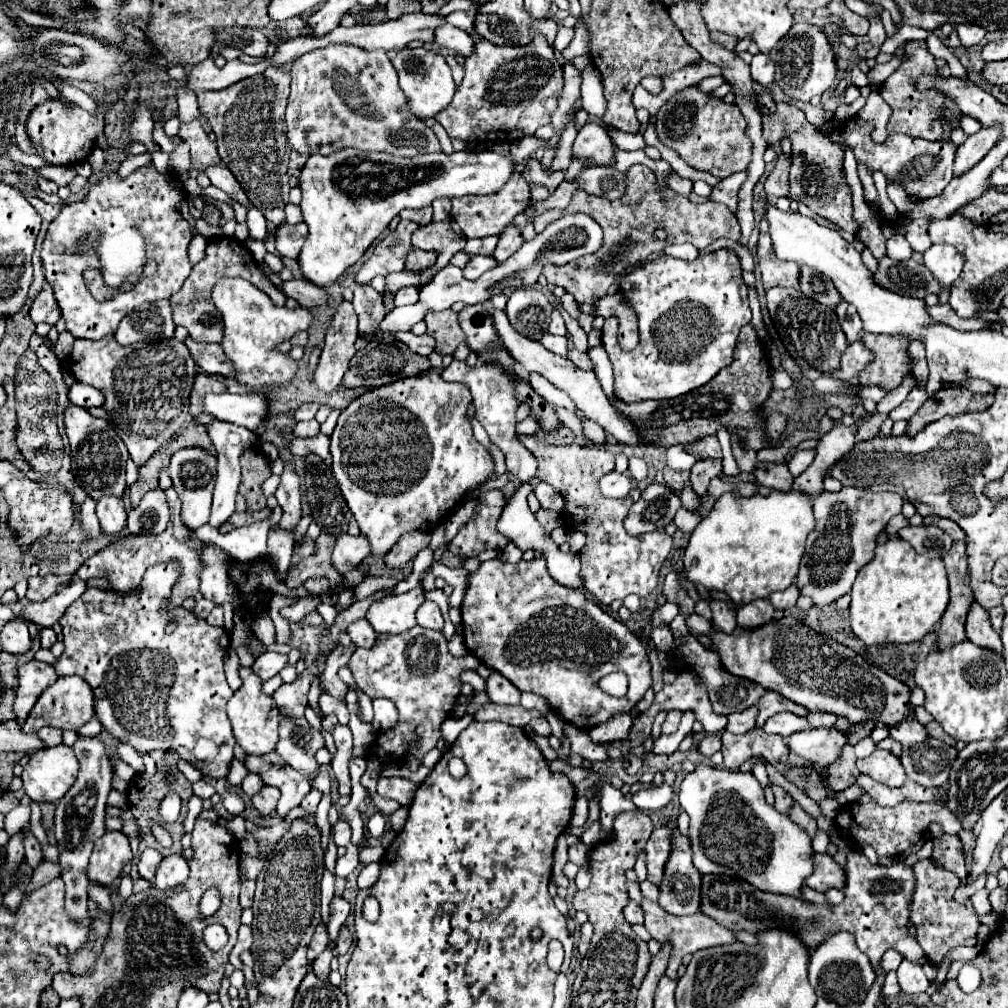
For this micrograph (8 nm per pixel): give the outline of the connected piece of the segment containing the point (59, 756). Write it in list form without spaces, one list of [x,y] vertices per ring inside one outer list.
[[[57,745],[35,751],[23,767],[23,789],[37,803],[57,803],[73,785],[79,763],[71,747]]]

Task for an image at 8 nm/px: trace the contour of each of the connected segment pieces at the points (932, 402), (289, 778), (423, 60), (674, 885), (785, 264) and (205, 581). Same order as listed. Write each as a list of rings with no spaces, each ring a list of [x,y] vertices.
[[[953,387],[953,389],[939,389],[935,397],[927,399],[917,415],[911,417],[907,423],[905,435],[913,437],[923,427],[927,427],[933,421],[939,421],[947,415],[963,415],[963,413],[977,413],[979,409],[987,409],[993,403],[993,395],[973,393],[965,387]]]
[[[275,751],[265,757],[247,757],[245,765],[249,771],[261,773],[267,785],[273,785],[281,791],[281,799],[277,803],[277,815],[283,819],[289,815],[291,809],[295,809],[303,801],[303,797],[311,789],[311,783],[301,773],[285,765],[285,761],[281,761],[281,757]]]
[[[401,49],[395,57],[393,57],[393,67],[399,73],[399,85],[403,89],[403,93],[407,95],[407,105],[409,111],[419,117],[419,119],[429,119],[435,117],[439,111],[445,109],[445,105],[451,103],[453,95],[455,95],[455,83],[451,77],[451,69],[445,63],[443,55],[429,51],[429,49]]]
[[[671,821],[671,827],[675,829],[675,839],[673,839],[673,853],[665,865],[665,877],[661,883],[661,895],[659,895],[659,905],[673,915],[691,915],[697,913],[701,907],[701,873],[697,873],[693,861],[691,861],[691,843],[687,837],[683,837],[675,823]]]
[[[767,233],[759,235],[757,261],[765,291],[771,287],[799,287],[799,265],[789,261],[777,261],[777,257],[773,257],[773,247]]]
[[[205,543],[201,551],[201,593],[205,599],[215,601],[221,605],[223,601],[229,599],[227,595],[227,585],[229,585],[229,563],[231,555],[217,547],[215,543]]]

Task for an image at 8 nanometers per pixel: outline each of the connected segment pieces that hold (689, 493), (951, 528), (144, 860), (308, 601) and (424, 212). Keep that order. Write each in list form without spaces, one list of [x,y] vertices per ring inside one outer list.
[[[685,487],[683,491],[681,491],[681,503],[683,503],[683,507],[685,509],[689,509],[689,511],[695,511],[697,507],[699,507],[699,503],[701,503],[701,499],[693,493],[693,489],[691,487]]]
[[[927,517],[925,521],[927,521],[927,523],[933,523],[933,525],[937,525],[937,527],[941,527],[953,541],[965,541],[965,533],[961,531],[961,527],[959,527],[955,521],[939,519],[939,517]]]
[[[145,849],[139,857],[139,873],[143,879],[151,881],[155,877],[155,871],[159,867],[159,863],[163,861],[163,855],[155,849]]]
[[[301,597],[295,605],[283,607],[283,609],[279,611],[279,615],[285,617],[285,619],[289,619],[289,621],[295,621],[295,623],[297,623],[297,621],[303,619],[309,611],[313,611],[319,601],[321,601],[319,597]]]
[[[425,207],[425,209],[407,209],[407,211],[401,211],[399,213],[399,217],[401,219],[411,219],[411,221],[415,221],[419,227],[425,227],[425,225],[429,225],[431,223],[431,207]]]

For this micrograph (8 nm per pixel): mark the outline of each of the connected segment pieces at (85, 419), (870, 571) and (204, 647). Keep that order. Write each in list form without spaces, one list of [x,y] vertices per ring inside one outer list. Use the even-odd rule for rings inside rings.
[[[69,403],[65,411],[65,431],[71,445],[71,469],[83,491],[95,501],[111,495],[123,497],[127,489],[125,463],[129,453],[119,435],[109,427],[109,423],[105,419],[95,419],[83,407]]]
[[[889,541],[875,549],[875,557],[861,569],[851,589],[851,629],[865,645],[883,643],[913,643],[923,639],[935,623],[941,619],[949,603],[947,573],[941,559],[929,559],[927,555],[915,553],[907,541]]]
[[[177,561],[157,563],[149,567],[139,589],[117,593],[111,589],[87,587],[87,591],[69,605],[59,619],[63,627],[65,651],[53,665],[59,675],[83,677],[95,693],[95,715],[103,729],[117,741],[131,745],[137,753],[153,749],[175,751],[181,759],[197,767],[205,779],[225,779],[233,761],[235,737],[225,713],[225,705],[233,695],[225,681],[223,657],[229,649],[229,633],[223,627],[209,625],[193,611],[171,603],[171,591],[181,577]],[[175,619],[177,629],[167,635],[165,625]]]

